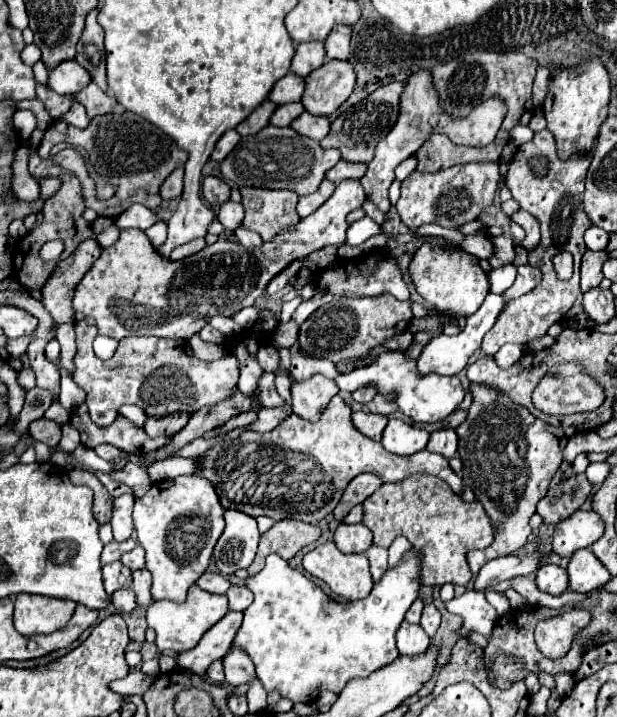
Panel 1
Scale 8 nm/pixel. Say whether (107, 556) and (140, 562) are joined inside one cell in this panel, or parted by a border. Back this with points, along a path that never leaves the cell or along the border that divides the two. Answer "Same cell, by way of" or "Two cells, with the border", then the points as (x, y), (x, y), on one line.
Two cells, with the border (120, 560), (124, 553), (132, 551), (132, 549), (134, 549), (134, 547), (136, 547), (137, 544)

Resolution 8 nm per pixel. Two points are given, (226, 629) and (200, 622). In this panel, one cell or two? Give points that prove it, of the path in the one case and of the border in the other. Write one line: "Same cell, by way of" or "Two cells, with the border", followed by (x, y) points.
Two cells, with the border (179, 654), (194, 649), (203, 639), (203, 636), (216, 623), (219, 623), (229, 610)

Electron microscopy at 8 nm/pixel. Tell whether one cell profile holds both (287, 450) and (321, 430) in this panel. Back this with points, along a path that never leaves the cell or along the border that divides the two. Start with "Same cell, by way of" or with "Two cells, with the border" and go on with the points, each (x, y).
Same cell, by way of (286, 449)

